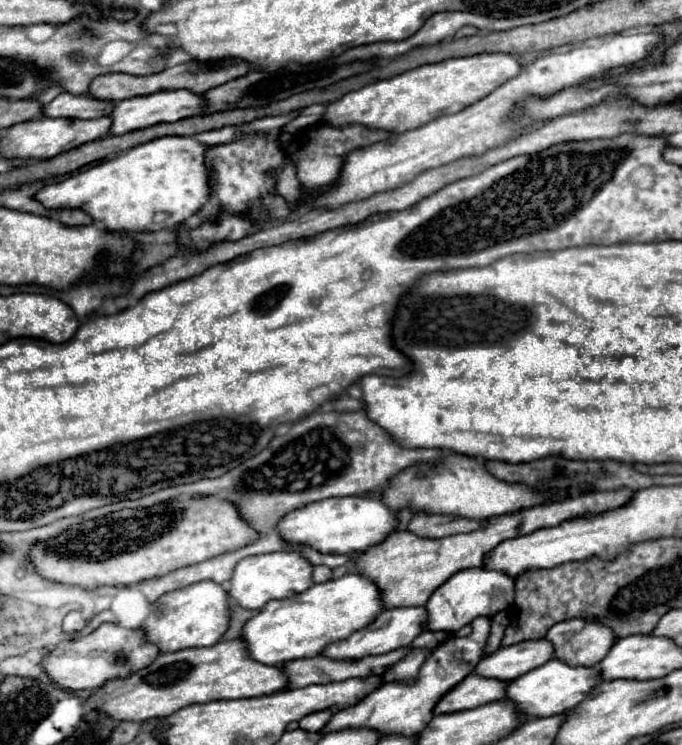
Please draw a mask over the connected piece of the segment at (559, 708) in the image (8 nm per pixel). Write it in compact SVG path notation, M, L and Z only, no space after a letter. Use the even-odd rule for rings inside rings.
M552 658L542 668L534 668L526 676L520 676L510 682L508 686L508 700L512 700L518 710L526 712L528 716L544 718L554 714L564 714L570 708L576 708L596 686L598 686L598 668L594 666L568 666L566 662Z

